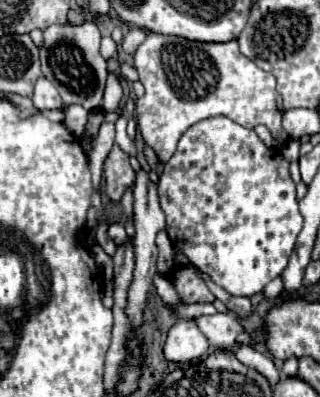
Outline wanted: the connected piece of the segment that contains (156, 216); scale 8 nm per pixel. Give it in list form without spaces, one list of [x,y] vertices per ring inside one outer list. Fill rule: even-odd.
[[[138,172],[138,176],[136,176],[136,186],[134,186],[134,228],[136,228],[136,236],[134,236],[134,244],[136,244],[136,272],[134,272],[132,288],[128,290],[128,316],[132,320],[132,326],[138,326],[138,324],[142,324],[146,296],[150,292],[152,278],[156,274],[156,258],[158,258],[156,236],[158,236],[160,230],[166,228],[164,212],[160,208],[158,194],[156,194],[156,184],[150,182],[146,172]]]

